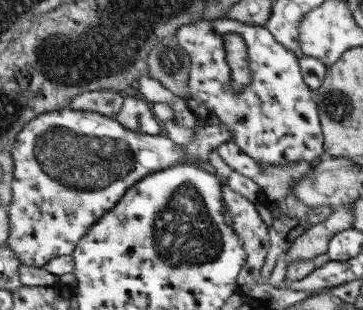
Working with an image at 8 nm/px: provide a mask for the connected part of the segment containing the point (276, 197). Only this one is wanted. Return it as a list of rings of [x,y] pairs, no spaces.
[[[229,140],[227,143],[220,145],[219,155],[235,170],[243,175],[250,177],[261,186],[263,191],[262,199],[268,204],[273,212],[273,223],[270,227],[271,248],[268,249],[268,256],[266,257],[264,267],[262,269],[262,276],[258,283],[263,283],[271,277],[279,257],[286,253],[291,247],[291,244],[301,237],[308,229],[315,227],[319,222],[328,219],[328,217],[336,210],[333,206],[319,206],[311,207],[304,201],[301,201],[292,188],[292,183],[296,179],[302,179],[304,175],[312,173],[312,164],[308,161],[292,161],[286,165],[260,165],[260,163],[241,152],[240,145],[234,141]]]

